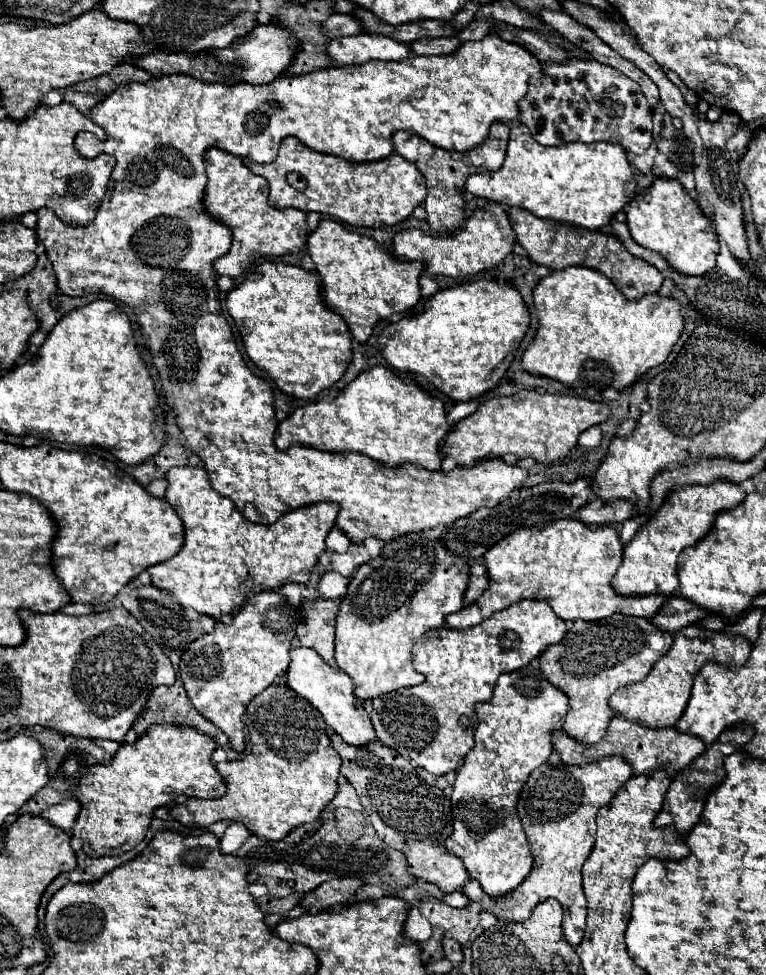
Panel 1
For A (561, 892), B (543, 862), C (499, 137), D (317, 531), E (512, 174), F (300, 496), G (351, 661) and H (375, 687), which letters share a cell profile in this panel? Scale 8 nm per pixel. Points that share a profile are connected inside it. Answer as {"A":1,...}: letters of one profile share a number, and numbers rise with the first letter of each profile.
{"A":1,"B":1,"C":2,"D":3,"E":4,"F":5,"G":6,"H":6}

